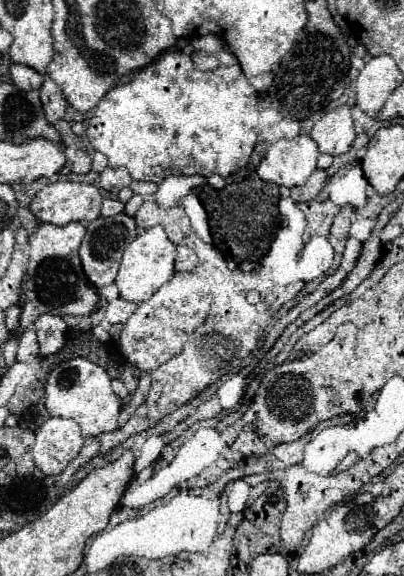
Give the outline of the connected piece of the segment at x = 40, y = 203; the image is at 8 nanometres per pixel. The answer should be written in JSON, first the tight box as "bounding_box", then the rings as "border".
{"bounding_box":[28,182,100,226],"border":[[[50,182],[30,200],[28,208],[38,222],[62,226],[76,220],[94,220],[100,202],[100,192],[92,184]]]}

